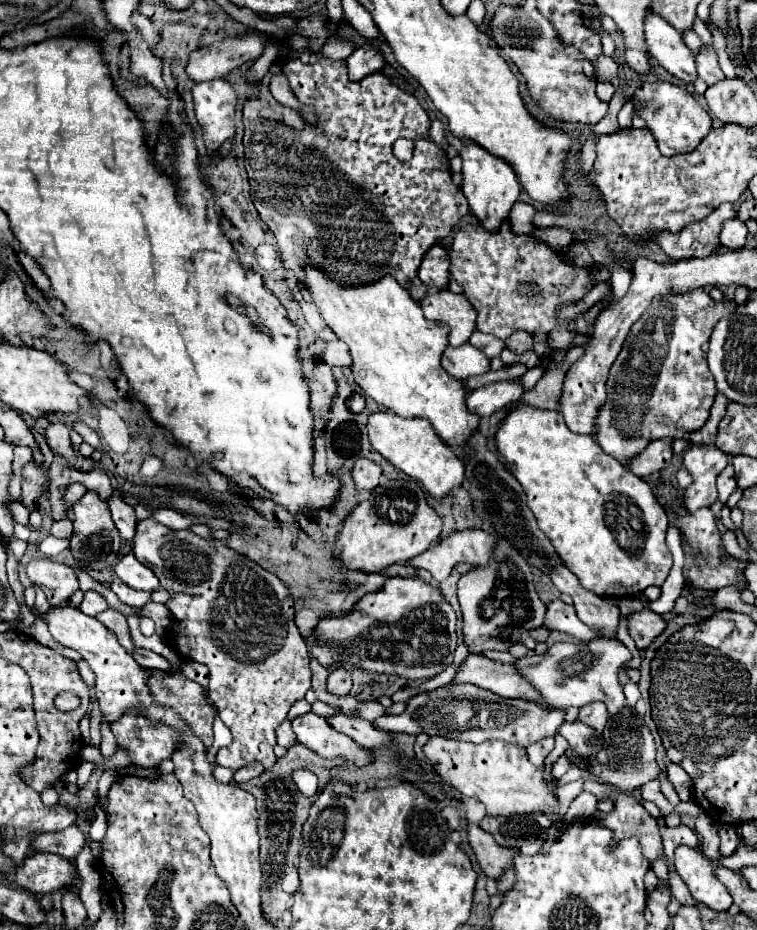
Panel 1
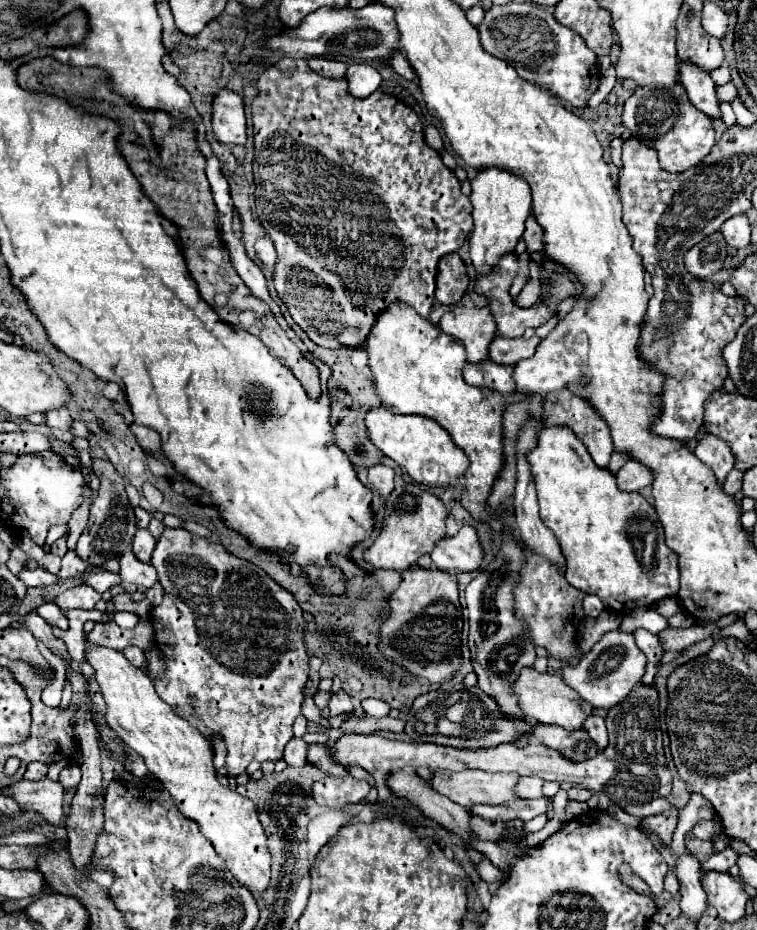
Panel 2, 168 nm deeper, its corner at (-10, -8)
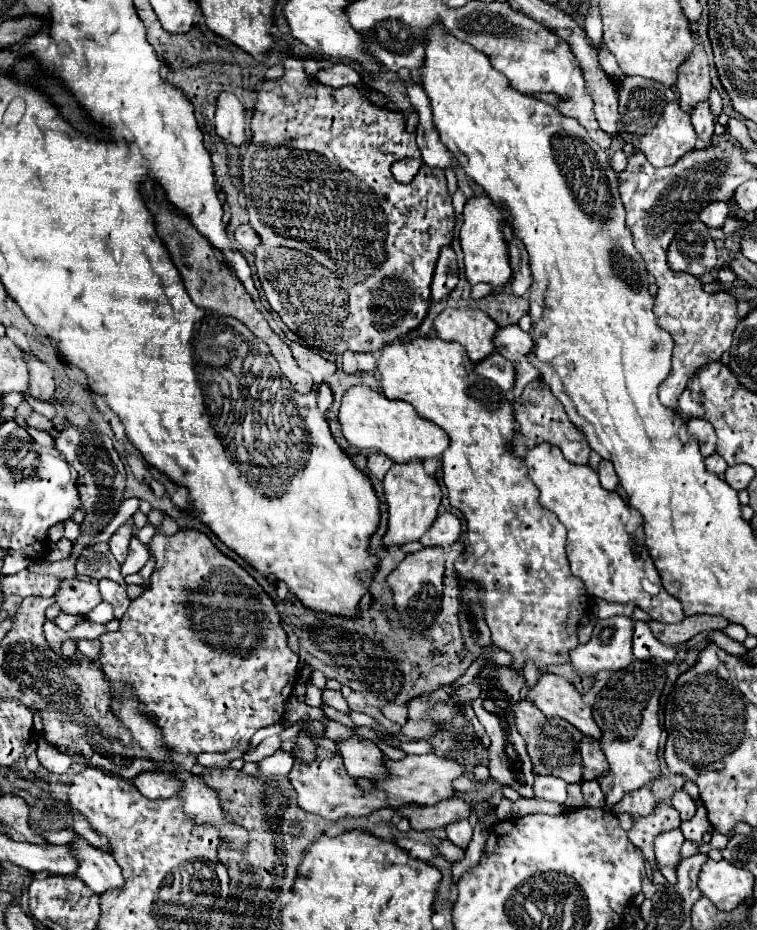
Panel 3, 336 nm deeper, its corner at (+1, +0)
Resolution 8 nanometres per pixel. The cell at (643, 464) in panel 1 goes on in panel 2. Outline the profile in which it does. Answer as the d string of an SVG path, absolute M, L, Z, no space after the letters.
M629 460L615 476L617 476L619 490L637 492L645 486L651 486L651 482L653 482L651 474L653 474L653 470L645 468L645 464L641 464L637 460Z

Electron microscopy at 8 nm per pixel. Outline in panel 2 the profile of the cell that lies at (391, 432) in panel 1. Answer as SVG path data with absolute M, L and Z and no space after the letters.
M371 408L365 416L365 424L373 444L393 458L417 484L433 486L433 488L447 488L451 480L465 476L469 468L469 458L455 446L447 430L435 424L435 420L425 416L403 416L395 414L389 408Z

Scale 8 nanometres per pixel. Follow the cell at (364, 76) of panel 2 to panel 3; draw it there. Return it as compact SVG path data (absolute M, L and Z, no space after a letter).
M334 64L334 66L322 68L322 70L318 70L318 74L314 78L320 84L330 86L330 88L342 88L342 86L358 84L362 80L360 72L354 70L350 64Z

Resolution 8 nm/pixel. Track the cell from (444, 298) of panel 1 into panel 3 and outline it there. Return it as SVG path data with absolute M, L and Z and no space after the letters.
M448 308L438 314L434 328L442 340L464 344L472 362L480 362L496 350L494 336L498 332L498 324L482 310Z

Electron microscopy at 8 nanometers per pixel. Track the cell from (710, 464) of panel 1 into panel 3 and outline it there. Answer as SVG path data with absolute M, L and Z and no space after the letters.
M690 418L688 420L688 430L692 434L698 436L698 444L700 444L700 454L706 458L710 454L714 454L716 448L716 432L712 428L712 424L708 424L702 418Z

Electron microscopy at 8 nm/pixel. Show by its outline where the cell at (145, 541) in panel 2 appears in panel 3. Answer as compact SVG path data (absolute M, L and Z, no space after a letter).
M132 538L132 544L130 544L130 552L122 564L122 576L128 576L128 574L136 574L150 558L150 552L148 548L138 540L138 538Z

